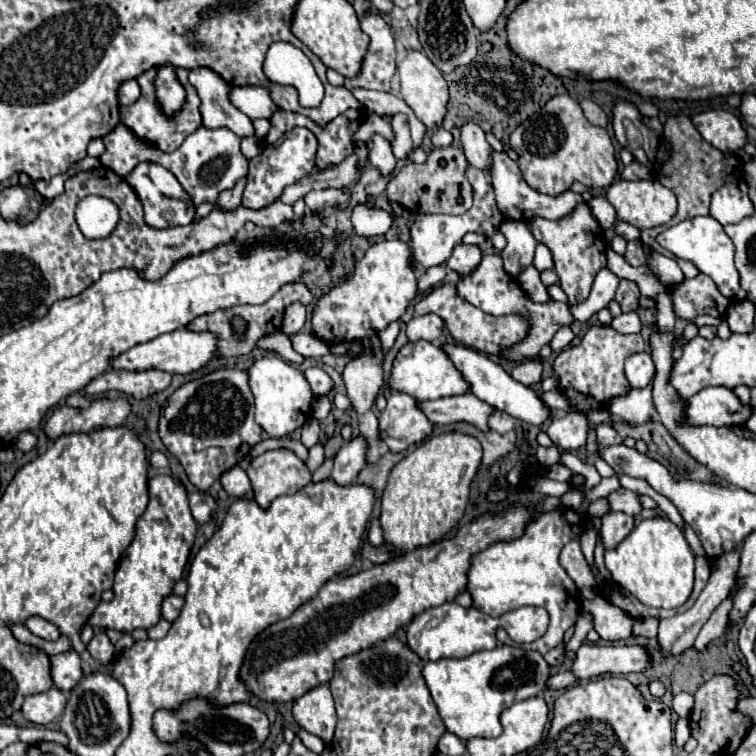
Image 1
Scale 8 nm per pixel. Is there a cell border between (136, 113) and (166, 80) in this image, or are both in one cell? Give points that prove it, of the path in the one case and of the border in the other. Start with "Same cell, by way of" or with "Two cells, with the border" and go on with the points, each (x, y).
Two cells, with the border (158, 68), (155, 82), (156, 95), (160, 107), (168, 115), (174, 115), (186, 103), (186, 92), (178, 80), (176, 68)

